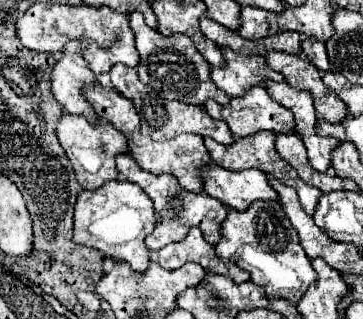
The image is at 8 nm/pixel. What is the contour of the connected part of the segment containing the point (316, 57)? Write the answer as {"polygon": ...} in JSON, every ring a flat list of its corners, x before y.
{"polygon":[[303,38,301,48,303,48,303,50,301,50,303,56,305,56,315,68,319,68,321,72,331,72,329,60,327,60,327,52,325,52,325,44,323,44,323,42,311,40,311,38]]}

